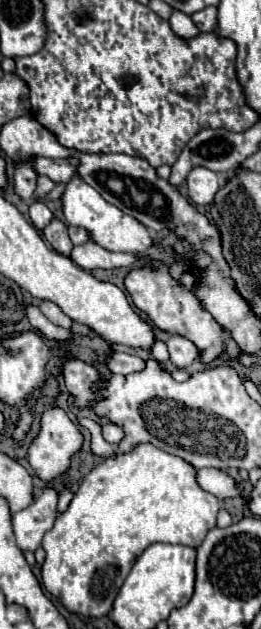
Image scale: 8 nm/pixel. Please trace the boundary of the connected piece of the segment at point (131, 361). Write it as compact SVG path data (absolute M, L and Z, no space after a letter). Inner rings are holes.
M115 353L113 357L105 359L105 365L109 371L121 373L121 375L129 375L129 373L137 373L137 371L145 369L145 361L141 361L141 357L129 355L129 353Z

